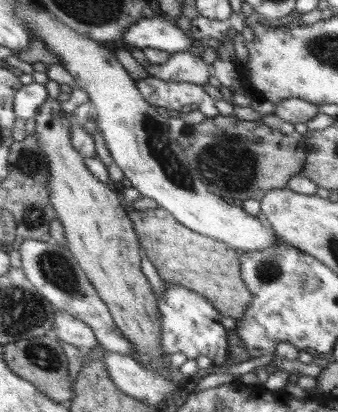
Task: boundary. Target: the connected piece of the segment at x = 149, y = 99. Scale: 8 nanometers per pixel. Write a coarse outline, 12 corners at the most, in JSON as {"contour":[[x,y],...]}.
{"contour":[[150,76],[135,80],[143,101],[163,111],[206,105],[218,115],[216,101],[202,85]]}

